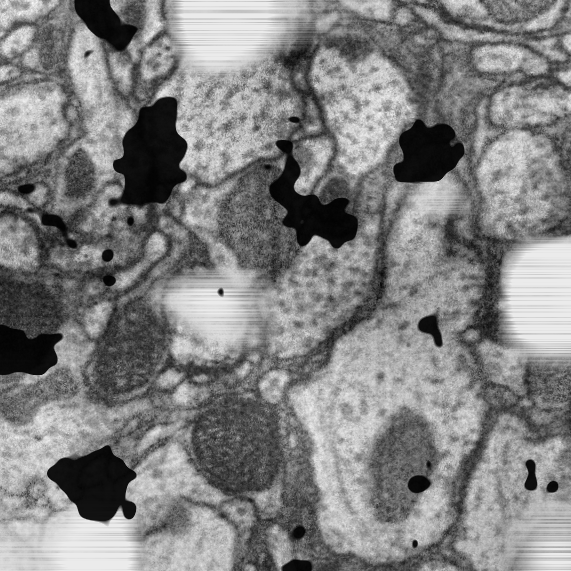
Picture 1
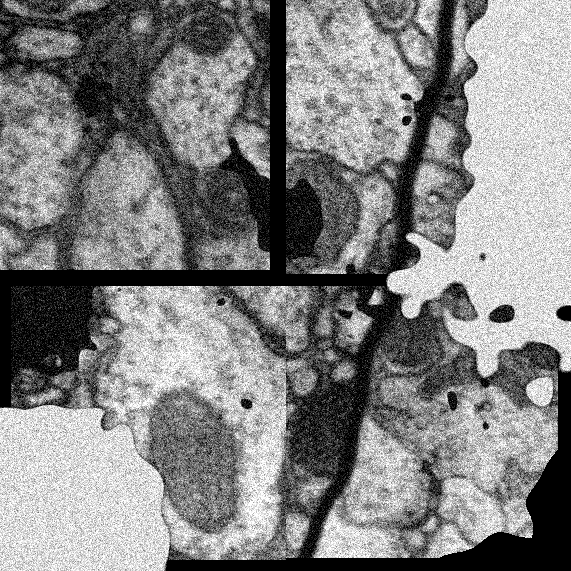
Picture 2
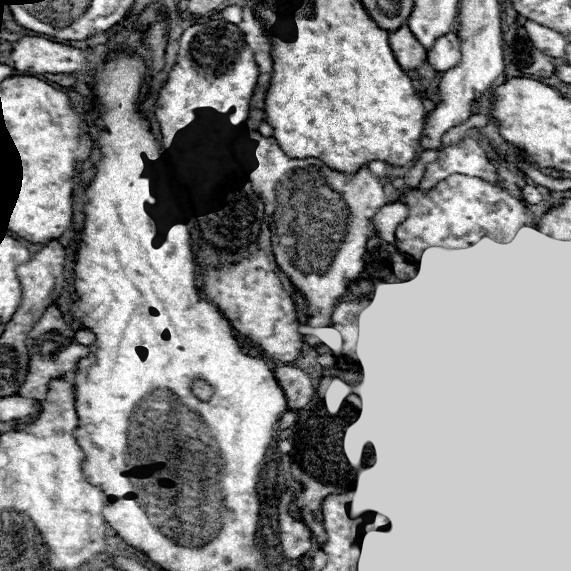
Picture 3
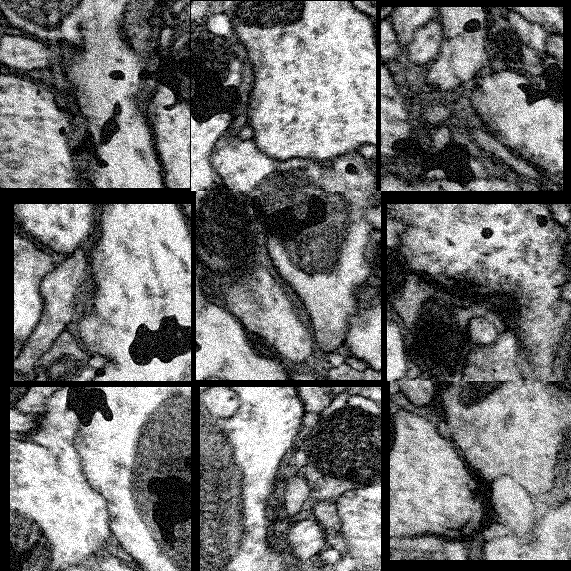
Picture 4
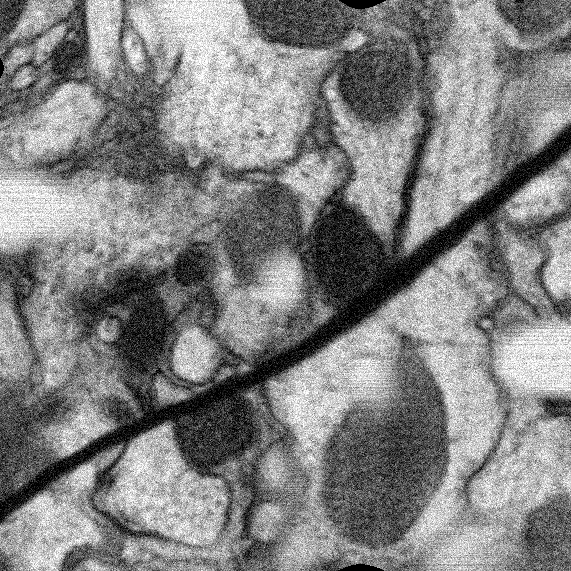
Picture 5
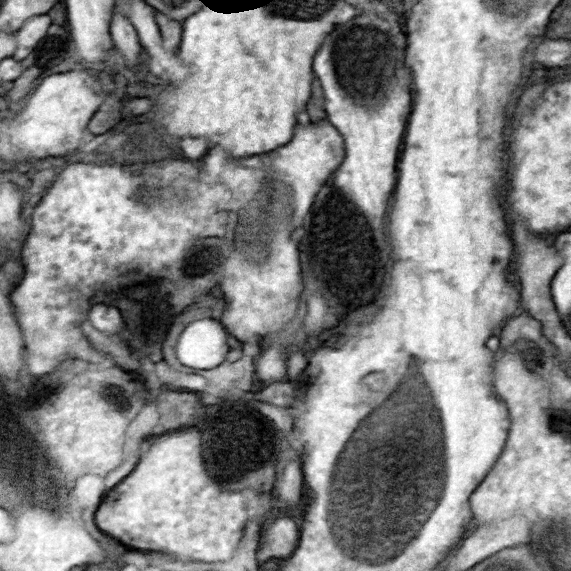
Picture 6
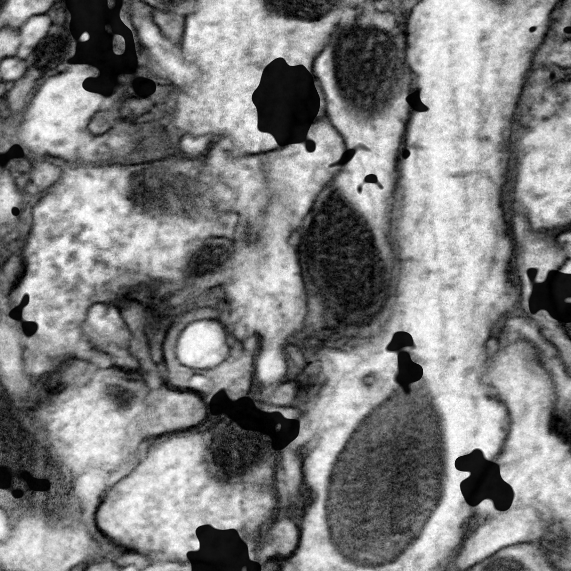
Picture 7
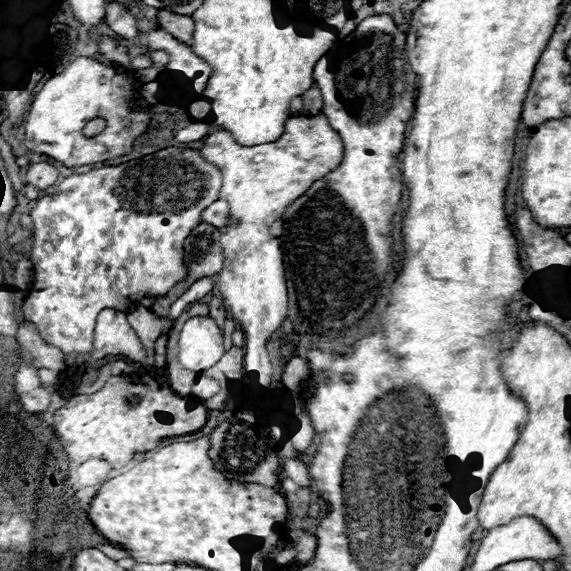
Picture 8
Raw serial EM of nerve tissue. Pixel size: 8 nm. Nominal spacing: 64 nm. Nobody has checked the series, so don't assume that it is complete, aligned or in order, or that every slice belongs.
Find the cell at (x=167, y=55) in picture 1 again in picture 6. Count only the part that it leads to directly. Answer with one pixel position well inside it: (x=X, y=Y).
(x=171, y=30)

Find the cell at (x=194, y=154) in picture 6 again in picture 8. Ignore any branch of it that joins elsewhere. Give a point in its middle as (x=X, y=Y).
(x=194, y=132)

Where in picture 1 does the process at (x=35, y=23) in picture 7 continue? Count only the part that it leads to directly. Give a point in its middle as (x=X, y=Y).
(x=22, y=38)

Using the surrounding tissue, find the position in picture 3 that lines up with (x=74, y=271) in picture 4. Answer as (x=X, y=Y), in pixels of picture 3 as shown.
(x=49, y=256)

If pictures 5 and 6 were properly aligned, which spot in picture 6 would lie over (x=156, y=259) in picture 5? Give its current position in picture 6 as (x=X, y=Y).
(x=158, y=253)

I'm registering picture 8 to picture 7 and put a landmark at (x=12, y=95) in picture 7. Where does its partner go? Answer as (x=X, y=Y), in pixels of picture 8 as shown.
(x=10, y=96)

